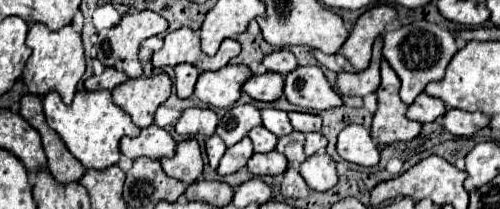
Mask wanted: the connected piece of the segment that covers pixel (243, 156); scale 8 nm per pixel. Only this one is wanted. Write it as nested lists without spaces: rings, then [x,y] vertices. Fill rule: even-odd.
[[[245,136],[245,138],[239,140],[235,146],[231,146],[231,148],[225,150],[225,154],[223,154],[221,162],[219,162],[217,172],[219,172],[221,176],[237,172],[239,168],[243,168],[243,166],[247,164],[247,160],[251,158],[251,154],[253,154],[253,146],[251,146],[251,140]]]

